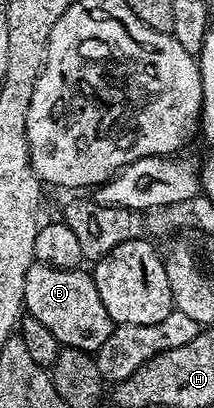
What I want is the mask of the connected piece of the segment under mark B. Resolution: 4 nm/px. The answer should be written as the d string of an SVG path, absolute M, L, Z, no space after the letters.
M32 264L24 275L24 309L29 316L40 319L48 331L67 349L96 351L116 328L96 291L96 283L85 268L57 269L47 265Z

